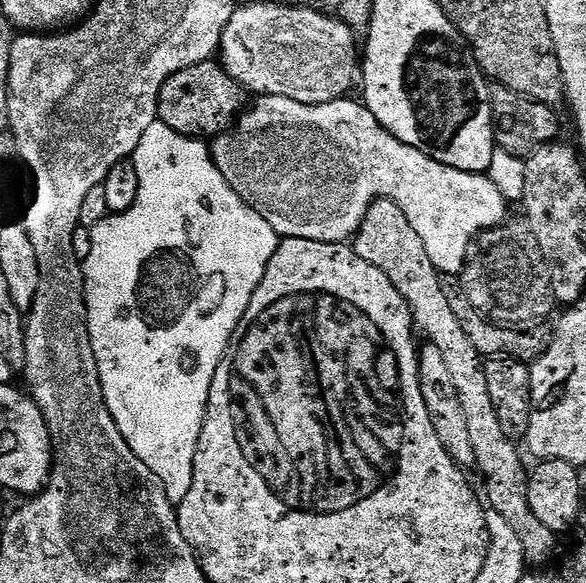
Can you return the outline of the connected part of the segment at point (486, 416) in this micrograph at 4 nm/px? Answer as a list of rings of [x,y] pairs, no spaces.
[[[378,199],[369,207],[360,230],[354,236],[354,250],[358,253],[358,257],[362,257],[362,261],[370,261],[370,265],[374,265],[374,269],[382,269],[382,273],[386,273],[386,277],[390,277],[394,289],[398,289],[398,293],[402,293],[402,297],[408,302],[413,324],[418,328],[419,334],[421,336],[428,335],[424,336],[427,342],[437,347],[441,351],[446,365],[450,365],[450,374],[458,389],[458,397],[462,401],[462,410],[466,413],[466,422],[470,428],[470,442],[474,445],[478,471],[488,478],[484,483],[485,489],[488,490],[487,506],[493,511],[502,513],[502,517],[506,517],[510,529],[514,529],[518,541],[522,541],[525,560],[537,559],[540,562],[537,564],[551,564],[548,562],[551,561],[552,554],[556,551],[557,532],[546,529],[546,525],[542,525],[542,521],[538,521],[537,514],[530,507],[530,493],[528,492],[530,471],[527,466],[524,468],[525,456],[522,451],[522,456],[520,456],[520,451],[516,448],[519,446],[510,437],[506,437],[506,433],[502,433],[502,425],[498,422],[498,413],[494,413],[494,401],[490,401],[490,388],[486,383],[484,359],[478,353],[478,349],[474,349],[470,337],[466,337],[454,309],[450,309],[449,292],[444,292],[445,280],[430,261],[430,253],[426,253],[426,245],[422,245],[422,237],[418,237],[418,233],[414,233],[414,225],[410,225],[410,221],[406,221],[406,213],[402,213],[402,209],[397,203],[389,199]]]

